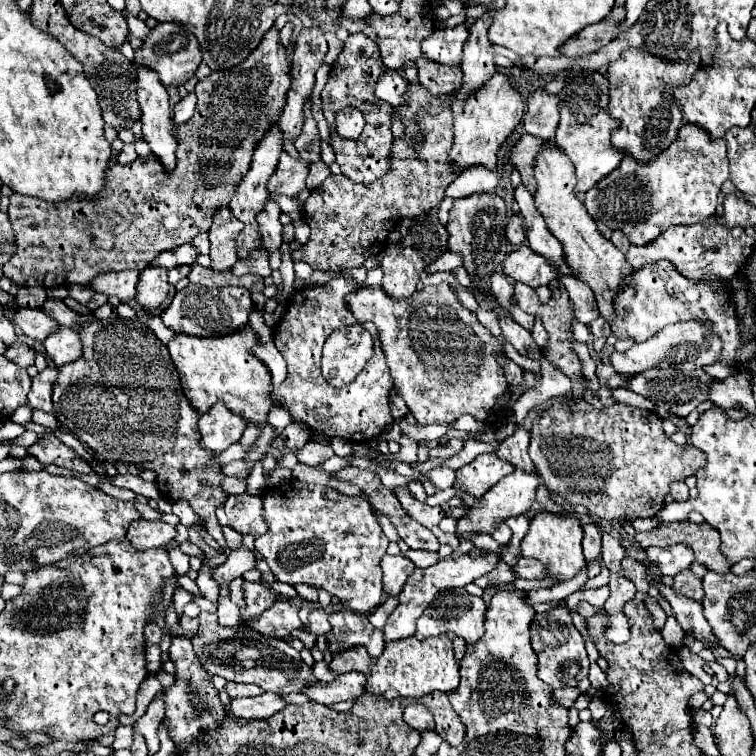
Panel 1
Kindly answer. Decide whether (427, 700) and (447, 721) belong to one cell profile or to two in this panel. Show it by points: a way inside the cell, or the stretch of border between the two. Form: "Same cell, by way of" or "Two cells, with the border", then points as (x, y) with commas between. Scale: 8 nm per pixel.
Same cell, by way of (431, 706)

